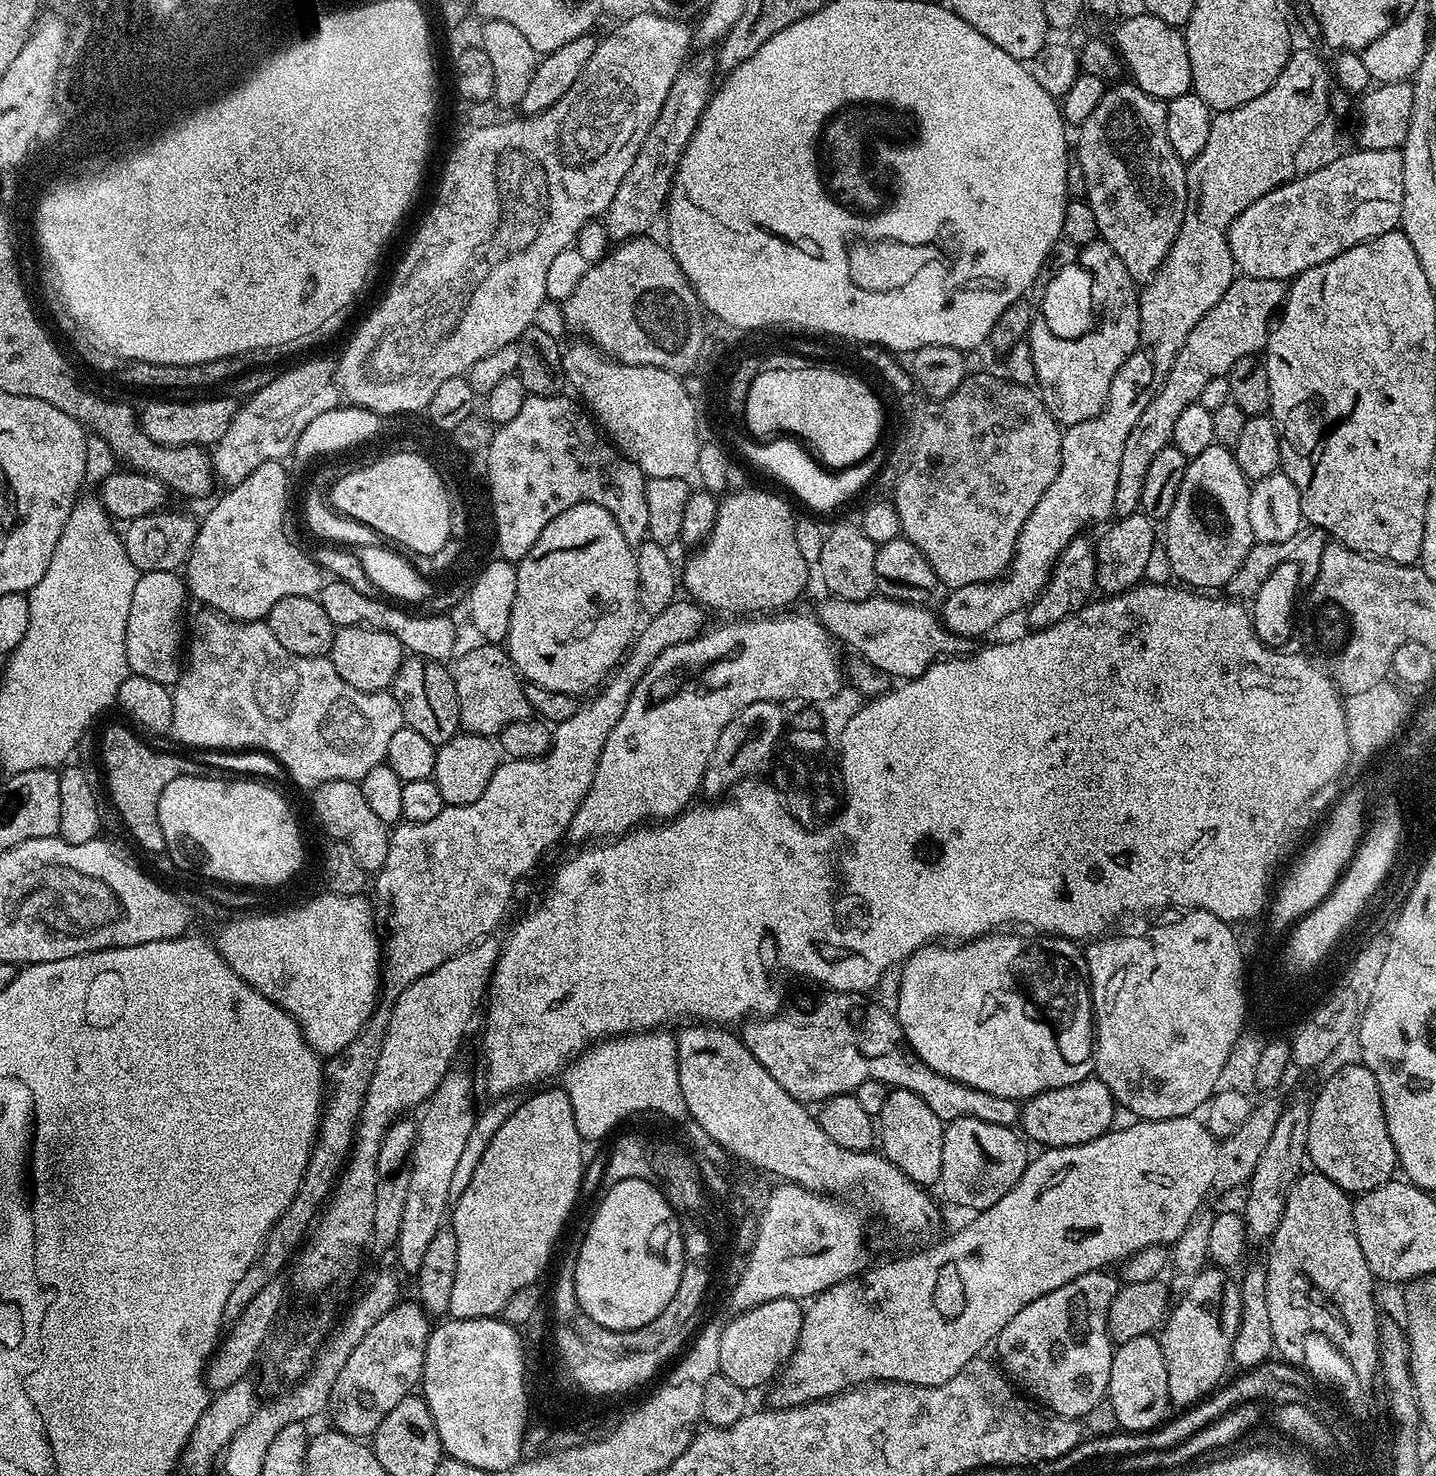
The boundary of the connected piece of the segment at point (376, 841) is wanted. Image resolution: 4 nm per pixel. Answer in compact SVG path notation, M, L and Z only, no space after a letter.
M355 780L326 782L325 784L319 784L311 793L311 796L312 812L316 815L317 822L329 832L329 837L332 840L346 842L346 846L350 846L350 850L354 850L354 858L358 858L358 862L364 867L365 872L369 874L379 872L386 862L390 828L389 825L382 822L382 818L378 818L378 814L374 814L374 810L370 810L370 805L366 803L366 797L362 795L359 783Z

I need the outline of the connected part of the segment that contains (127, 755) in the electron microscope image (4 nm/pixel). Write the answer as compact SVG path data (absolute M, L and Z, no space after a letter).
M112 724L100 736L100 760L104 763L104 780L108 783L108 796L116 807L128 832L148 852L165 851L162 822L158 822L158 798L162 790L179 776L195 776L201 771L200 764L188 756L175 756L172 752L159 752L143 744L131 727Z

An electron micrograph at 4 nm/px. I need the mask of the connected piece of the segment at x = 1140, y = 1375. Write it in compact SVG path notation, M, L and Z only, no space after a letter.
M1155 1335L1131 1337L1128 1342L1115 1345L1106 1399L1114 1408L1119 1427L1125 1432L1151 1432L1165 1423L1170 1412L1166 1362Z

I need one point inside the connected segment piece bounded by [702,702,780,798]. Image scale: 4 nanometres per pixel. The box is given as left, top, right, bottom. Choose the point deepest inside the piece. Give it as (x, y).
(744, 748)

